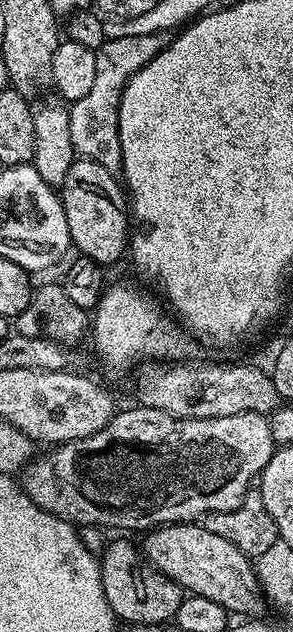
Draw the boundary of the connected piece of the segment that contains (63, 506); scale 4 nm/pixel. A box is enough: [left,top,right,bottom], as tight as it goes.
[20,405,276,533]

